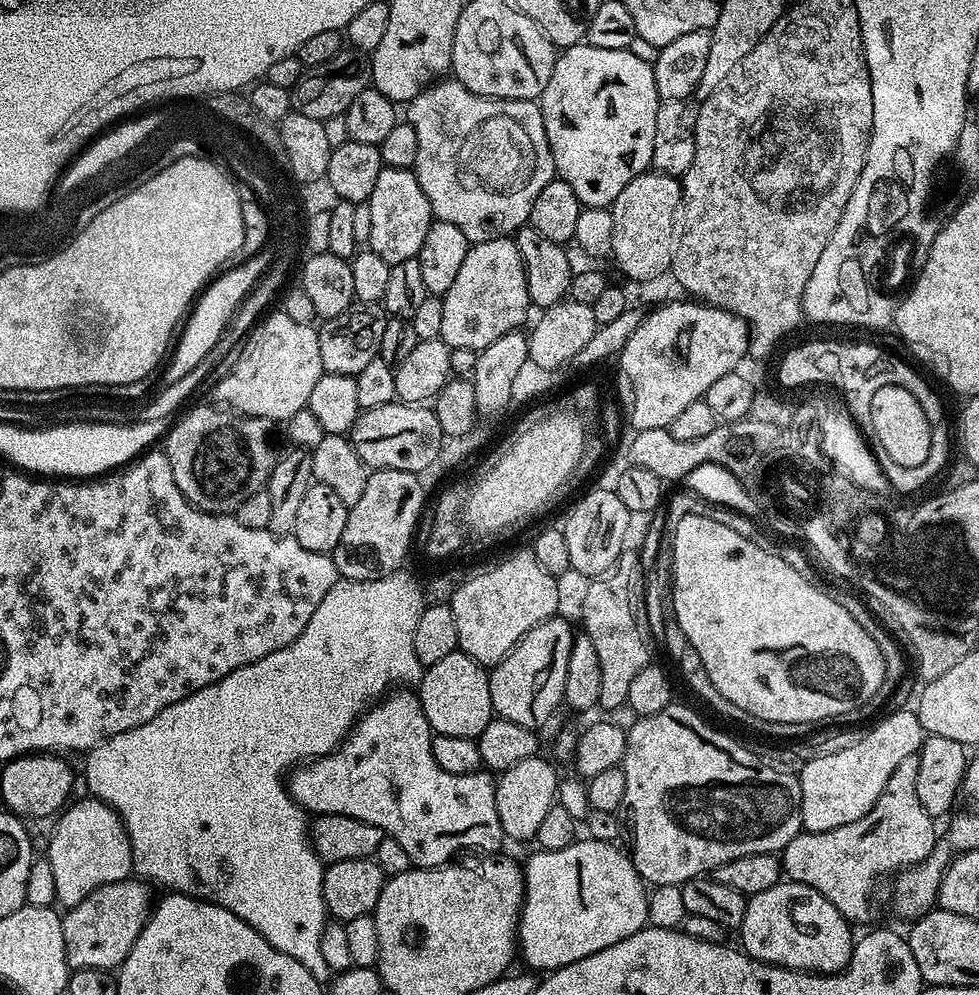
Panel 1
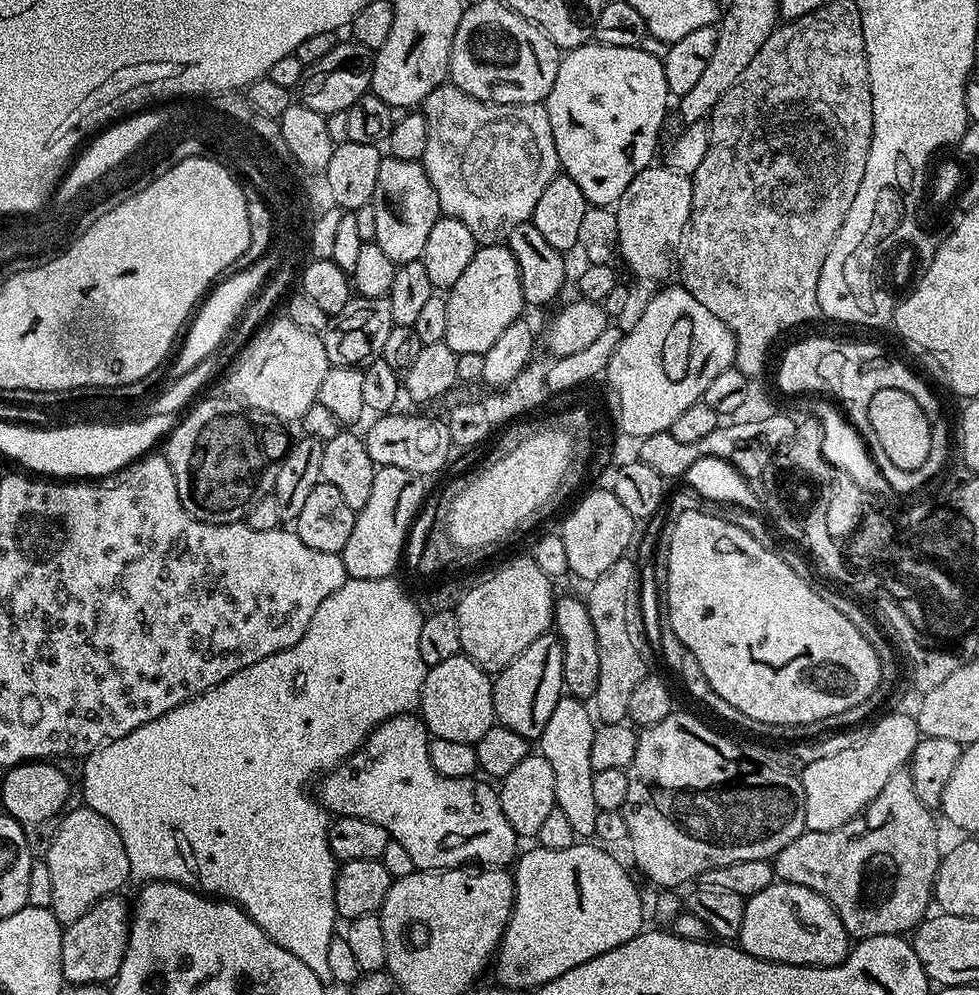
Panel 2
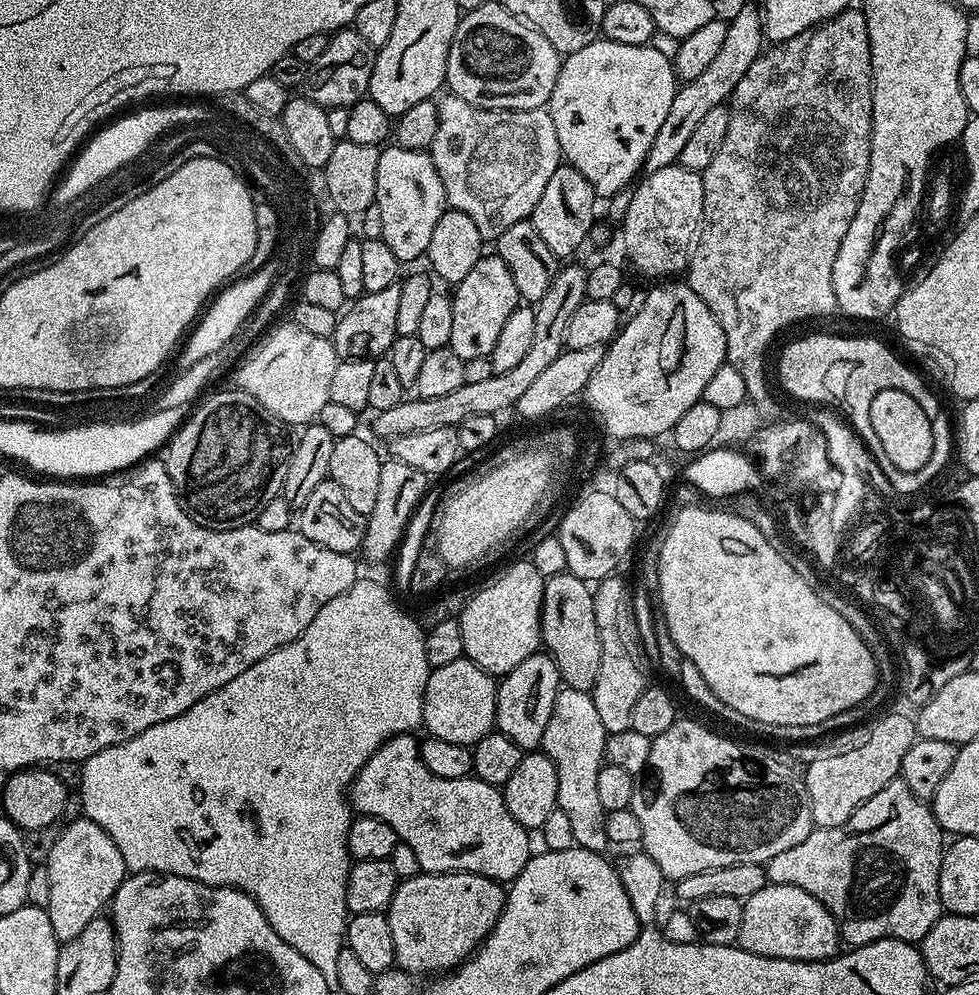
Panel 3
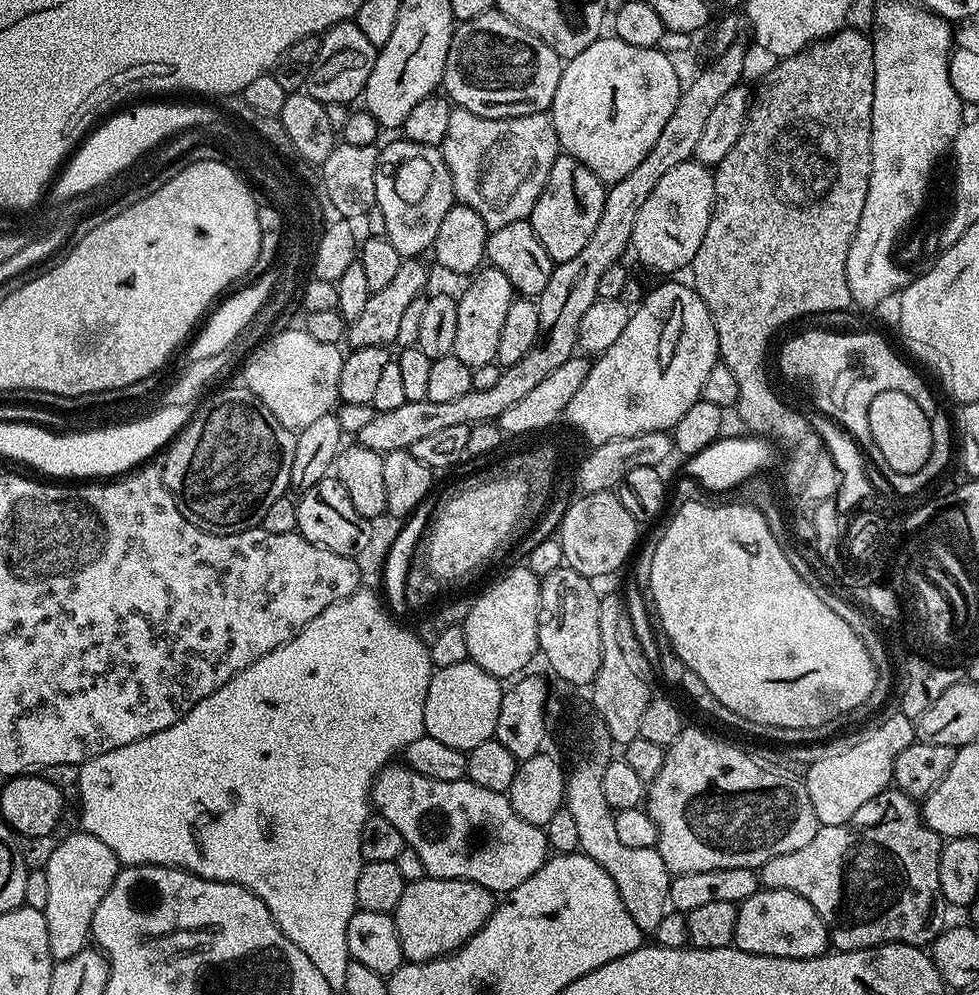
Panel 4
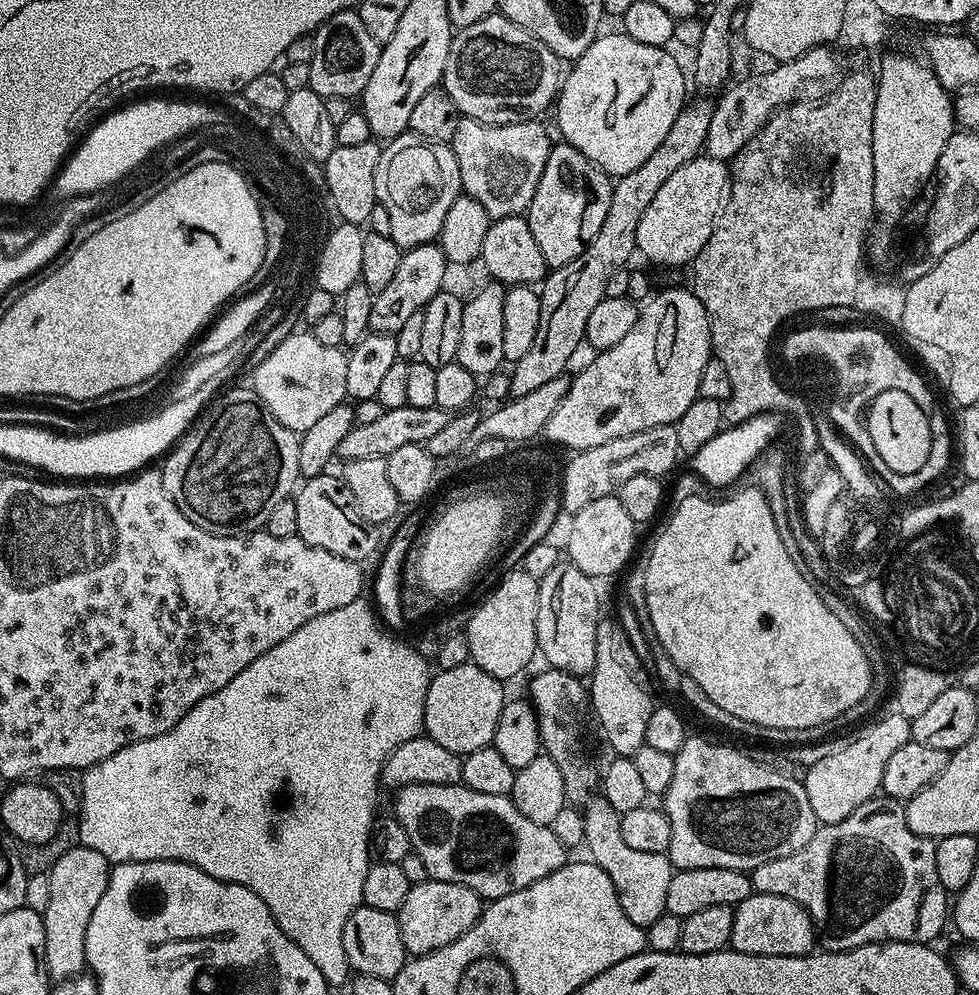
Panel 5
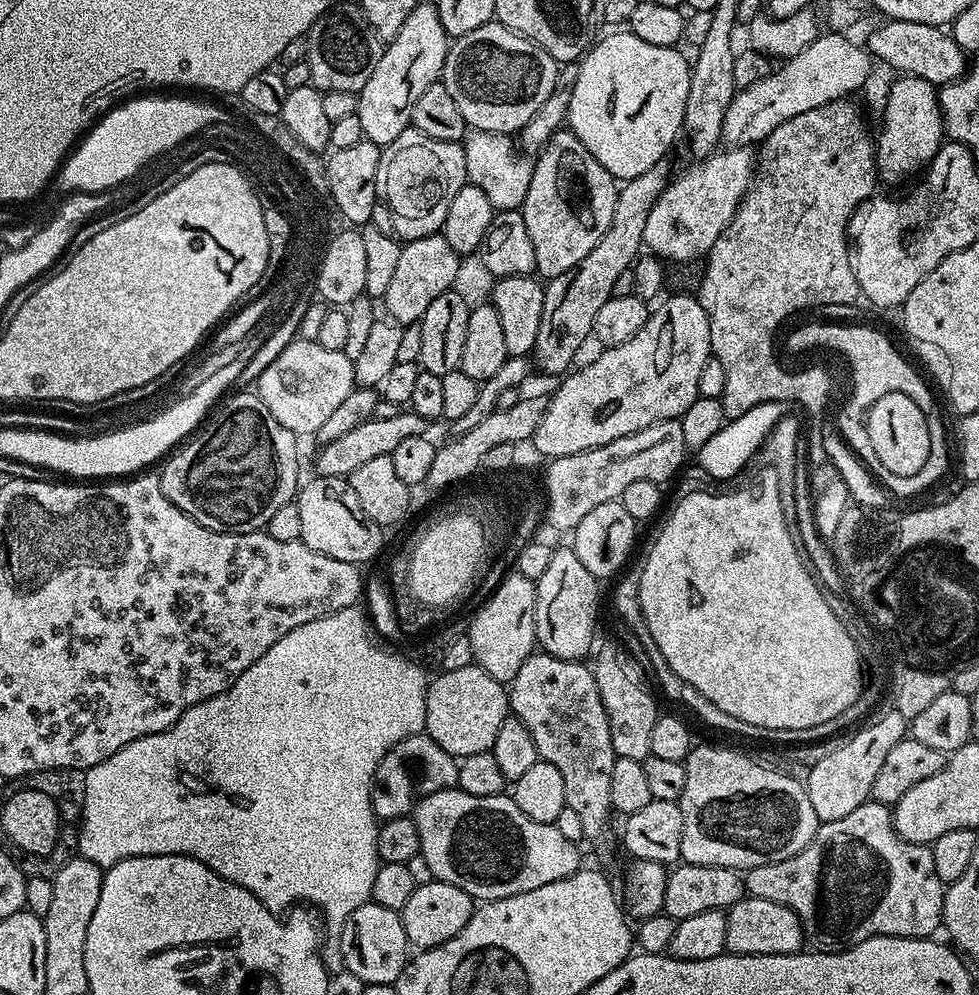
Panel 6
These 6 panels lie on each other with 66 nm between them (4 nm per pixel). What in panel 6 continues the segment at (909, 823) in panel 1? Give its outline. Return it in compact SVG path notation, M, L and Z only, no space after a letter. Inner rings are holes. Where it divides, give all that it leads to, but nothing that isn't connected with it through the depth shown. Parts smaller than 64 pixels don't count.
M869 799L858 810L850 810L846 818L826 820L817 828L814 838L798 854L786 858L782 862L770 862L766 866L754 866L743 873L744 891L747 895L766 898L766 902L778 902L794 914L798 914L800 925L804 928L807 943L813 949L830 952L837 946L851 946L858 942L866 942L875 936L897 936L898 938L932 938L937 935L944 918L944 893L946 885L938 878L934 871L934 854L927 844L915 844L903 838L896 832L896 823L892 821L893 809L886 804L880 804L877 800Z

